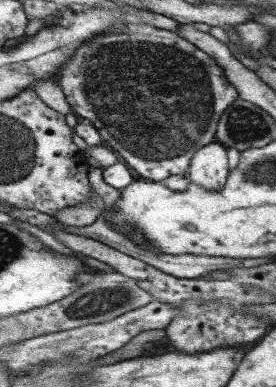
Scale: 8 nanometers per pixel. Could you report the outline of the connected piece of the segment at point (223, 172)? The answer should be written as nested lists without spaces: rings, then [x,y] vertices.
[[[216,140],[200,150],[196,150],[189,171],[186,176],[196,186],[202,186],[204,190],[220,190],[222,184],[226,184],[229,165],[227,148]]]

